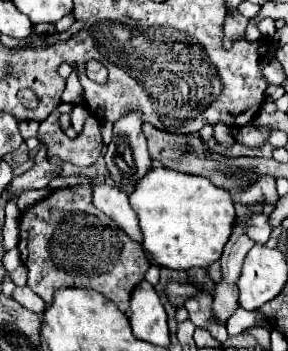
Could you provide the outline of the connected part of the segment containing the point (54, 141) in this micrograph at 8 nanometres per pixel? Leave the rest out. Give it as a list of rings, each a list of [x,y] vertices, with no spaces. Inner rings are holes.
[[[87,117],[83,123],[83,131],[77,139],[69,139],[61,129],[59,123],[43,121],[37,131],[37,139],[49,147],[47,155],[61,157],[77,167],[89,167],[99,157],[103,147],[103,139],[99,133],[99,123],[93,117]]]

